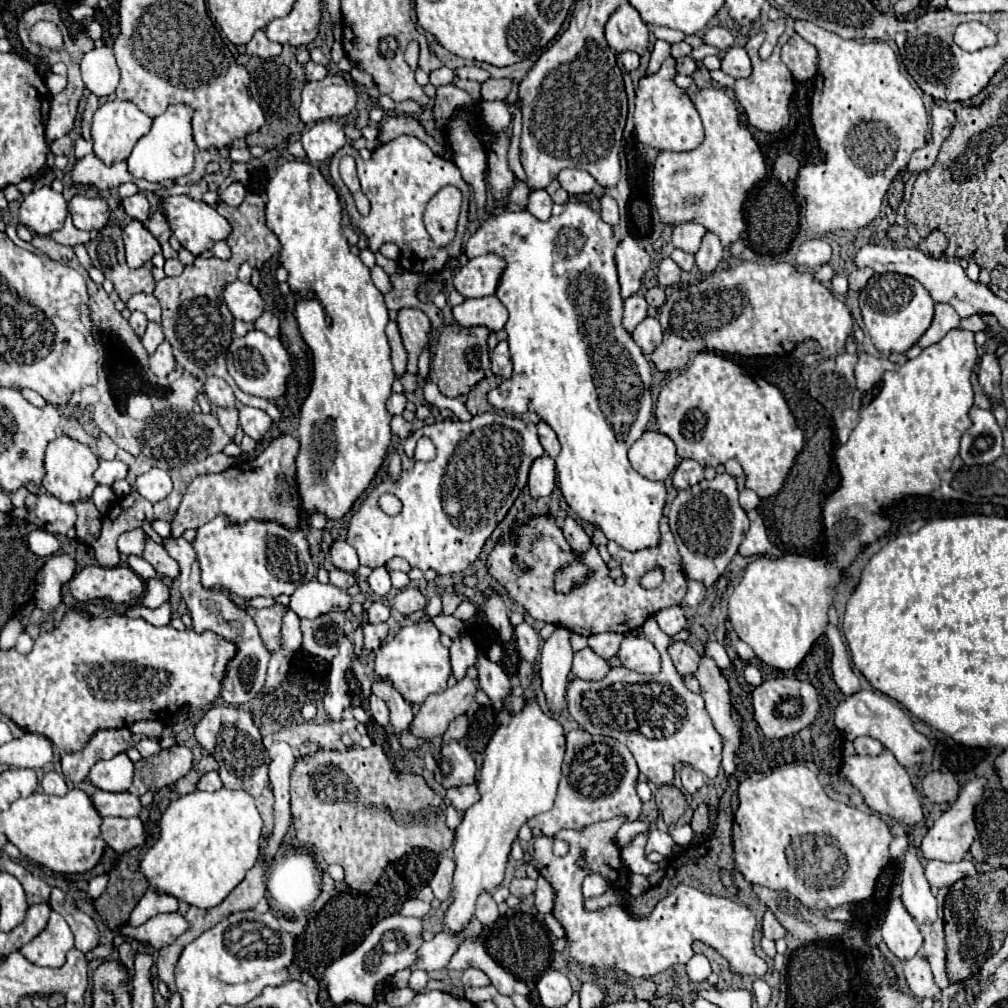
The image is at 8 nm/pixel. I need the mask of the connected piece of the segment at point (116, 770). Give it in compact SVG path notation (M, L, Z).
M117 753L111 759L97 761L89 769L89 781L103 791L127 791L133 779L133 761L127 753Z

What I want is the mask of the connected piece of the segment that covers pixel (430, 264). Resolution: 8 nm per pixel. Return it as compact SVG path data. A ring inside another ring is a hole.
M403 135L397 137L395 141L389 143L381 143L367 161L363 161L359 157L359 151L353 149L349 143L339 149L339 153L333 155L331 159L331 177L335 181L335 185L339 187L339 193L345 199L345 211L351 219L351 225L355 229L359 229L367 241L369 241L369 249L377 251L383 243L395 243L401 251L399 255L399 265L409 271L409 273L423 273L423 275L433 275L441 269L445 269L445 265L459 257L463 251L463 239L469 227L469 185L463 181L457 165L449 159L443 159L439 155L435 155L423 141L419 141L417 137L411 135ZM343 155L351 155L357 163L357 173L359 173L359 181L361 181L361 189L367 195L369 203L371 203L371 211L369 215L359 215L353 197L349 193L349 189L345 187L345 183L339 177L339 161ZM445 185L455 185L461 193L463 193L463 213L459 215L459 223L457 223L457 237L449 247L435 247L435 243L431 241L425 223L423 223L423 213L425 213L425 205L429 203L429 199L443 189Z

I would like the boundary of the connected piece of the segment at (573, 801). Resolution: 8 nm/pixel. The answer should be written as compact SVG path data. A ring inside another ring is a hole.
M573 729L565 735L567 751L563 761L563 775L557 791L557 799L551 811L535 815L529 827L539 827L543 835L557 833L561 829L581 831L597 821L625 815L627 821L635 821L641 815L641 799L637 797L637 763L629 749L617 739L591 735L583 729Z

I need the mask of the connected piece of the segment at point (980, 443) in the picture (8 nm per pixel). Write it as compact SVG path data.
M973 407L973 425L961 437L961 459L965 465L993 463L1003 453L1003 435L991 411Z

